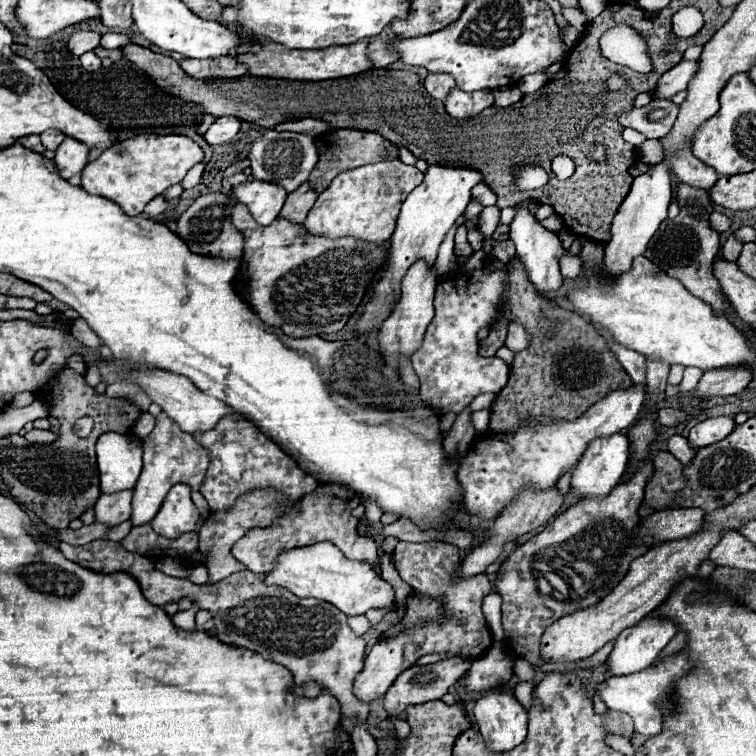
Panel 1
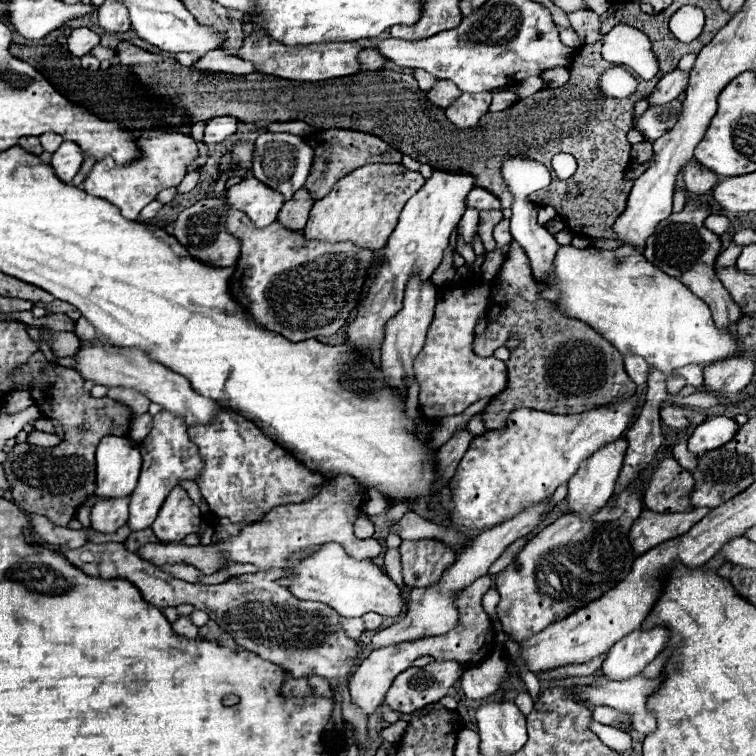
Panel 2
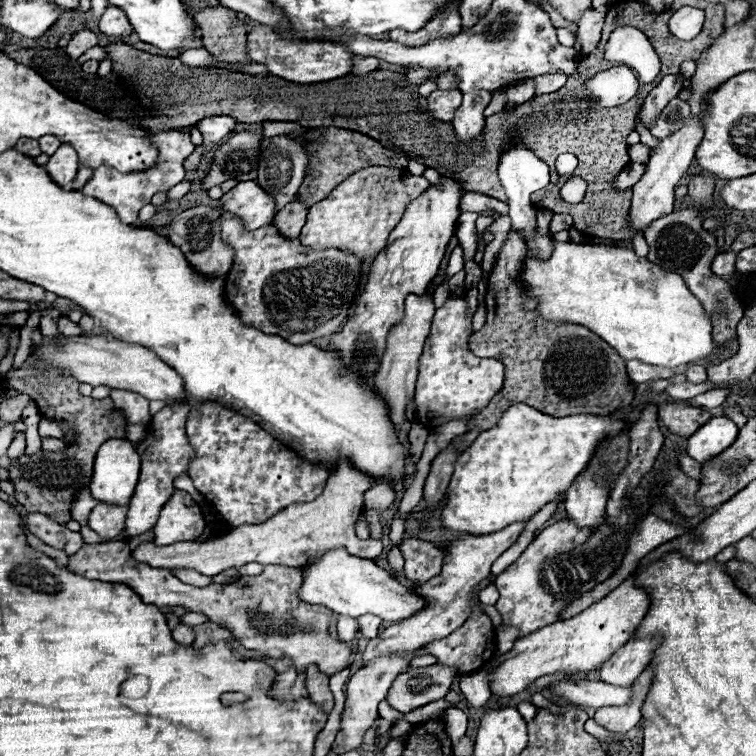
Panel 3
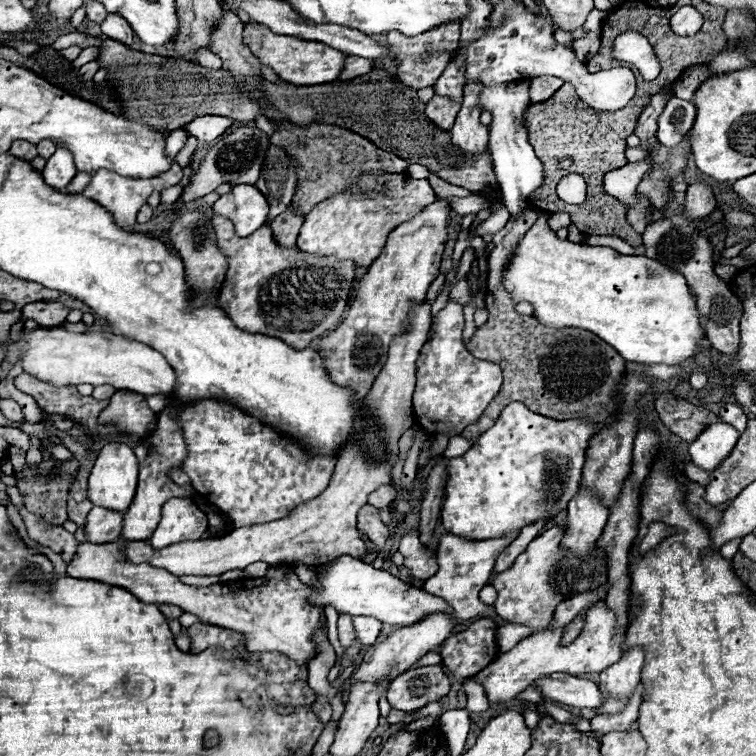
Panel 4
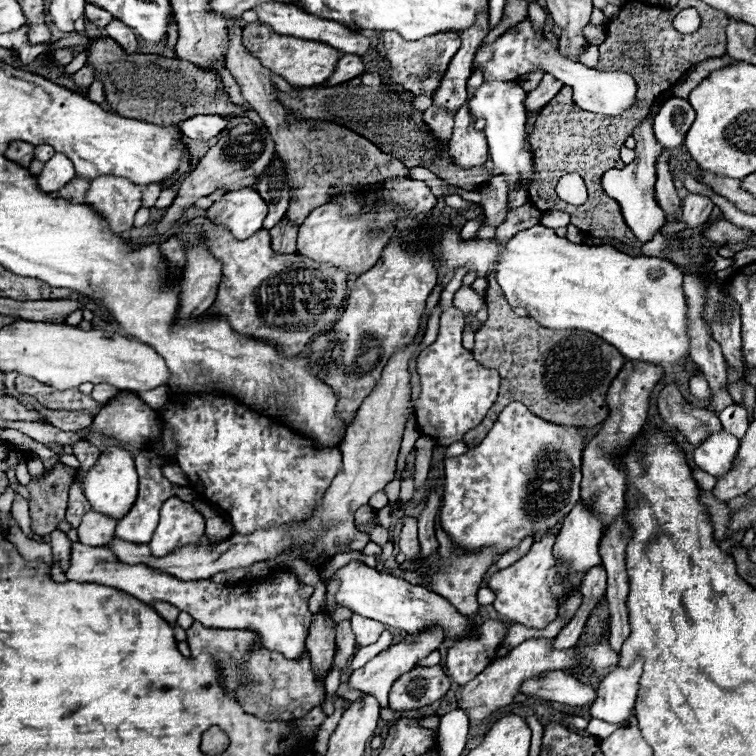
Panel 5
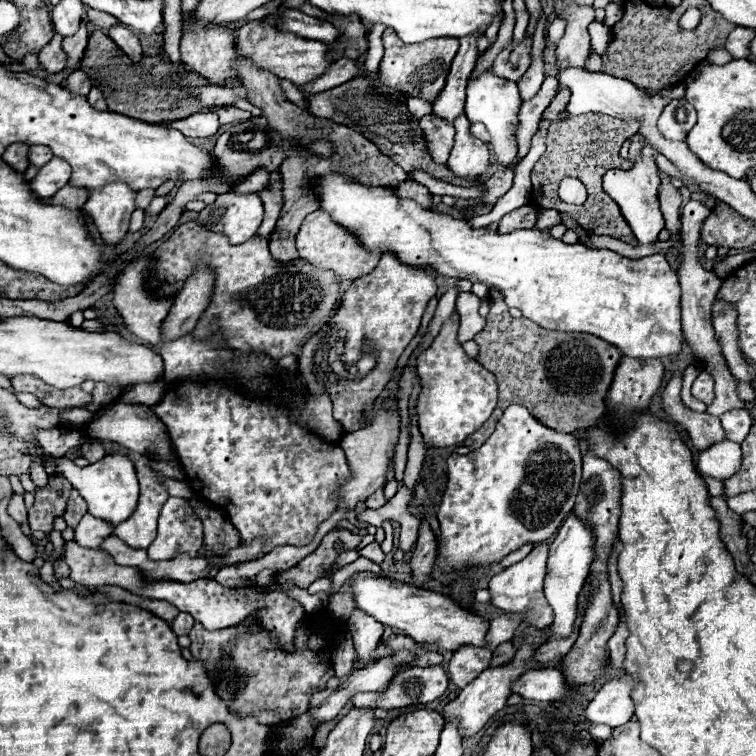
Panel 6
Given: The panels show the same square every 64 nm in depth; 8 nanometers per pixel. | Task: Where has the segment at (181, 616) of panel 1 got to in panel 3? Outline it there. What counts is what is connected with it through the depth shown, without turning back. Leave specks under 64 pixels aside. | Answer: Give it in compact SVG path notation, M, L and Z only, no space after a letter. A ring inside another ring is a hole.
M182 622L172 630L172 634L180 644L192 644L194 642L194 630Z

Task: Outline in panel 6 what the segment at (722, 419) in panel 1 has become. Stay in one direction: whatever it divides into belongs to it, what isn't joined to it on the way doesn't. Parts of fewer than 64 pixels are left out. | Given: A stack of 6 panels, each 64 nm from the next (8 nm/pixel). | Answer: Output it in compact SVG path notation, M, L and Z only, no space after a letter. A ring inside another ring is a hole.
M724 438L706 450L698 454L698 472L708 474L716 480L726 480L734 470L738 468L738 462L742 460L740 444Z

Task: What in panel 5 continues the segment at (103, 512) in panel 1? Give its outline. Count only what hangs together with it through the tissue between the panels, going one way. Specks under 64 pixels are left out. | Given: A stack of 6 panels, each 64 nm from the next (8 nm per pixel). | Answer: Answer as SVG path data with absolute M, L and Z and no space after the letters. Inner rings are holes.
M90 510L82 518L82 524L78 526L80 542L88 544L88 546L106 546L116 536L116 524L118 524L118 520L102 514L102 512Z

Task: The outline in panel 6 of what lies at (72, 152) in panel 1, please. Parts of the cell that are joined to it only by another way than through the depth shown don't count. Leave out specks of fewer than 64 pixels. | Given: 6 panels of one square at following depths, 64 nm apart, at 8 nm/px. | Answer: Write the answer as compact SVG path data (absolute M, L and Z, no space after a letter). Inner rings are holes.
M54 156L48 164L44 164L40 168L38 176L30 184L32 184L32 190L38 198L50 198L62 186L66 186L70 182L70 174L72 174L70 164L58 156Z

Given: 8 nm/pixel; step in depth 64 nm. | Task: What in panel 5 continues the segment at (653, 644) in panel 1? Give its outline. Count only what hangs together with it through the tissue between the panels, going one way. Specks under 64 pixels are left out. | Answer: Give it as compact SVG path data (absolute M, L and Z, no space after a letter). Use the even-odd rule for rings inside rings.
M636 658L630 666L616 666L604 676L598 686L598 702L590 706L592 718L606 722L624 722L630 716L638 694L642 664L642 658Z

